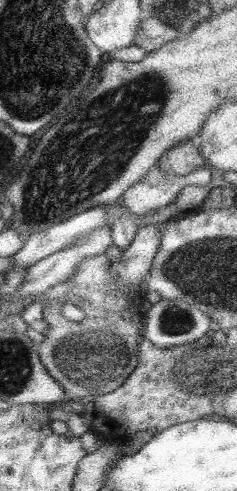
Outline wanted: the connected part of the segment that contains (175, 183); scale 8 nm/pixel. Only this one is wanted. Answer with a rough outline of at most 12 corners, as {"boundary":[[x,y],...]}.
{"boundary":[[208,167],[186,175],[150,168],[120,197],[134,216],[168,207],[186,186],[210,182]]}

